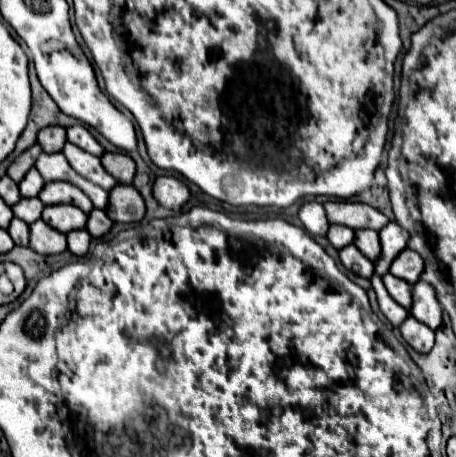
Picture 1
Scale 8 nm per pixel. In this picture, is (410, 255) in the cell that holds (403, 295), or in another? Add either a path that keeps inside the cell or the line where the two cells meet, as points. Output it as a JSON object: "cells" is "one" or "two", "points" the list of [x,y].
{"cells":"two","points":[[389,271],[390,274],[393,274],[394,276],[396,276],[396,278],[405,280],[408,284],[412,285]]}

